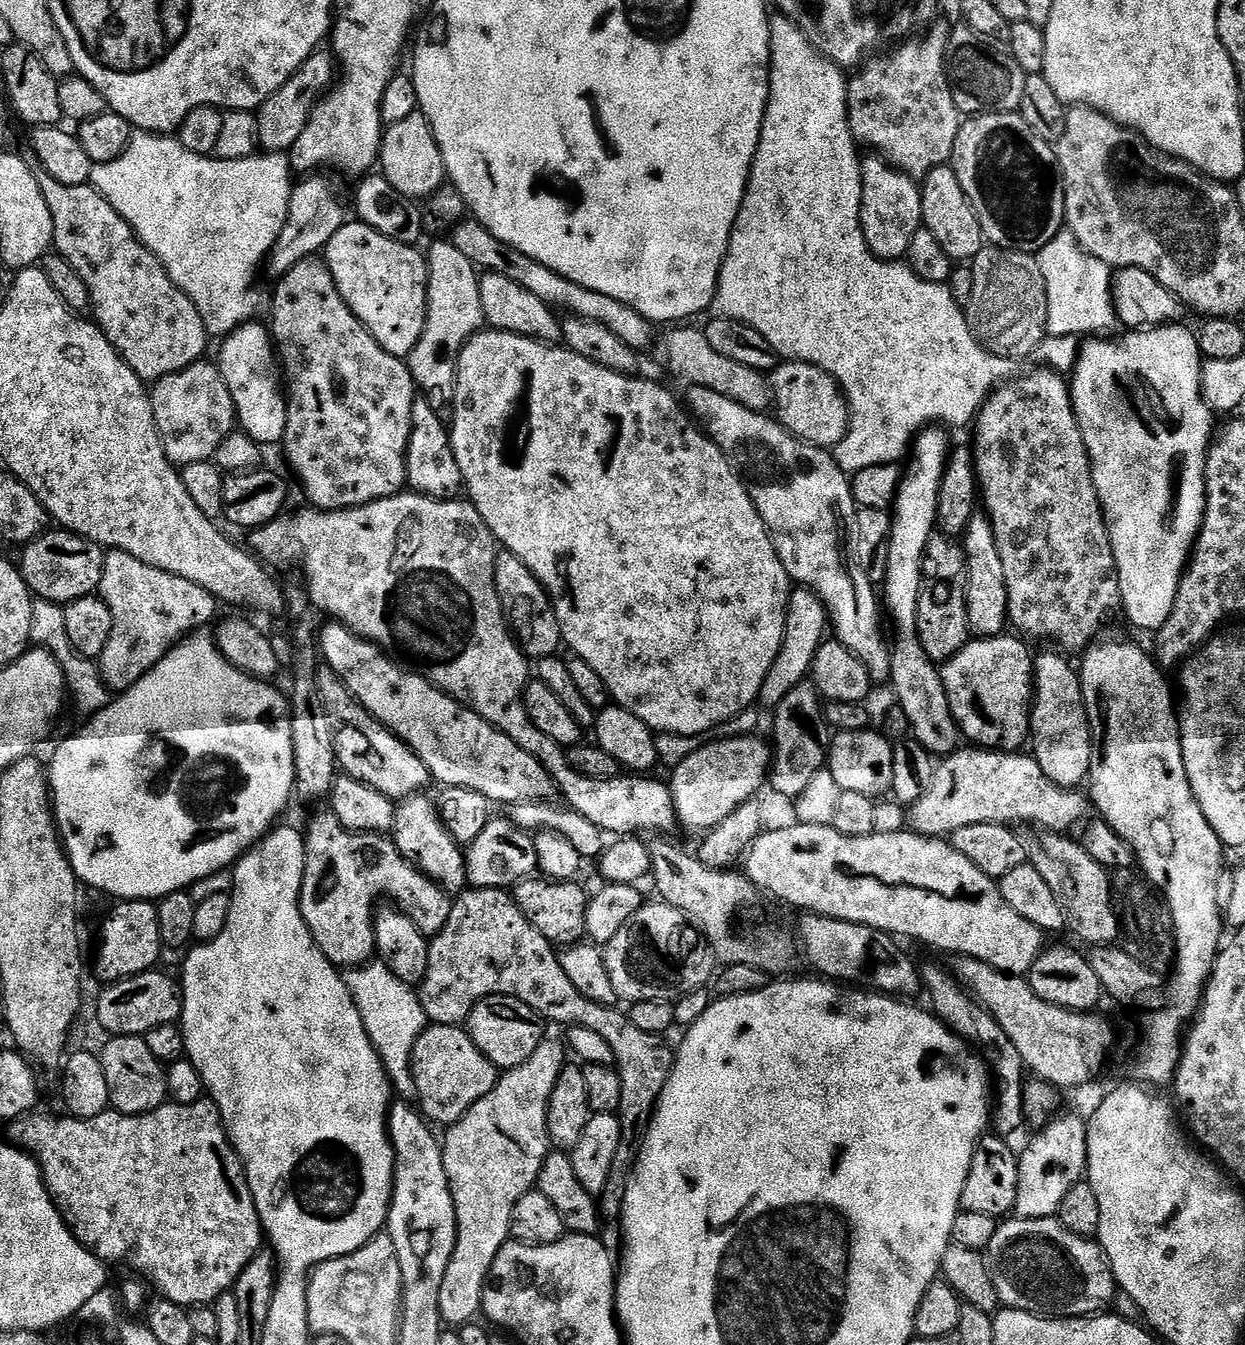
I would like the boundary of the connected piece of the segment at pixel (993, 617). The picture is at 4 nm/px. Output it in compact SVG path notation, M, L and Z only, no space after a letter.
M977 510L970 518L962 537L962 547L968 567L966 610L971 635L976 638L1001 635L1009 623L1006 580L1002 574L1002 558L998 558L998 542L994 538L993 526L983 511Z

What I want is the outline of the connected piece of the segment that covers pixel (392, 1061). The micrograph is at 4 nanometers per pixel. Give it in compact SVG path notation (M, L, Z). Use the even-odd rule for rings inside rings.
M369 962L359 968L347 969L344 981L354 998L354 1006L358 1006L358 1014L362 1014L362 1026L370 1042L378 1050L395 1091L405 1101L415 1101L412 1047L430 1024L428 1016L422 1010L419 995L414 991L413 985L402 982L402 978L398 978L387 966L379 962Z

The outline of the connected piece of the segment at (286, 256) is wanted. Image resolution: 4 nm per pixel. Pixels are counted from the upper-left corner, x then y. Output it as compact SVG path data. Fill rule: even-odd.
M308 174L293 183L289 214L282 226L282 234L278 234L274 246L268 251L266 272L268 268L269 281L281 280L287 272L294 270L294 266L298 266L298 262L306 258L319 257L330 238L334 238L334 234L338 234L346 222L340 188L331 178L328 174Z

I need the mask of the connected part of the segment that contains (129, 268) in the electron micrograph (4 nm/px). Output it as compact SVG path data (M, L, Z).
M42 170L36 172L36 181L50 206L52 219L52 242L55 251L78 273L78 278L86 282L90 290L91 315L97 328L104 331L104 336L114 346L114 350L145 382L155 382L163 376L186 370L186 366L199 364L205 359L204 351L208 348L210 337L194 302L166 274L162 262L148 247L137 240L131 228L117 216L116 211L98 194L91 183L78 186L66 186Z

